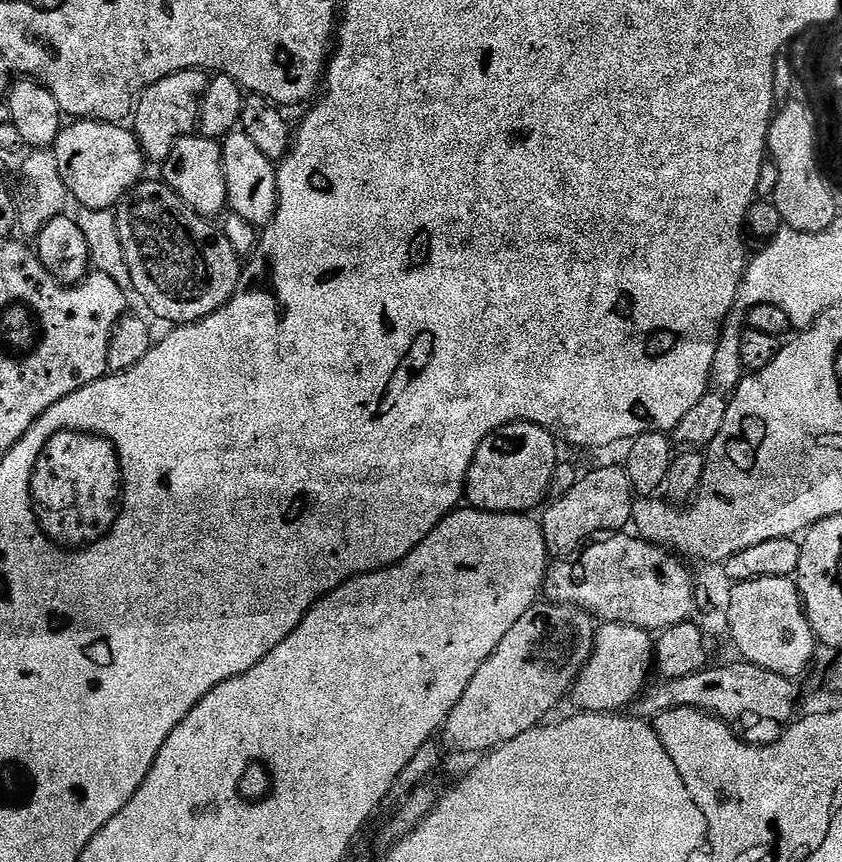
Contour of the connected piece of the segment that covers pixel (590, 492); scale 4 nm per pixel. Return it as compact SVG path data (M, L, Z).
M623 467L596 468L585 476L583 473L577 479L574 490L570 490L570 494L555 497L543 509L545 512L544 516L542 515L542 527L549 557L575 557L593 538L616 534L627 529L624 527L627 524L629 527L632 520L633 503L632 483Z

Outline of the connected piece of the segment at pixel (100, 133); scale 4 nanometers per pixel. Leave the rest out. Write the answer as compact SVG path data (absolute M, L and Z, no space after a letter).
M76 120L69 126L61 127L54 145L54 153L58 162L58 172L64 179L71 199L80 203L81 209L103 208L115 209L124 195L137 184L141 183L146 165L146 157L140 149L140 141L136 139L135 131L124 129L120 124L104 124L101 120Z

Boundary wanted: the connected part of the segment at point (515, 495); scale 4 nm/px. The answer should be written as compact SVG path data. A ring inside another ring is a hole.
M525 420L492 432L482 446L478 446L478 454L474 454L474 462L468 471L467 503L479 512L528 514L533 511L531 508L539 509L550 496L558 463L556 447L558 441L552 433Z

